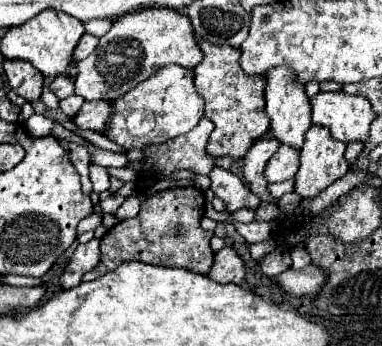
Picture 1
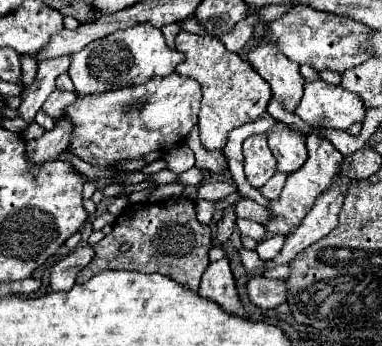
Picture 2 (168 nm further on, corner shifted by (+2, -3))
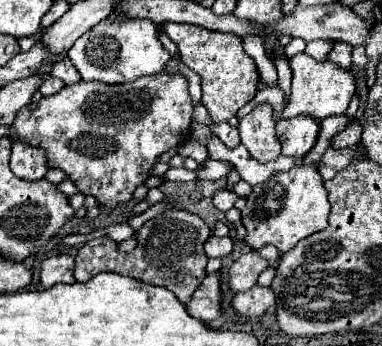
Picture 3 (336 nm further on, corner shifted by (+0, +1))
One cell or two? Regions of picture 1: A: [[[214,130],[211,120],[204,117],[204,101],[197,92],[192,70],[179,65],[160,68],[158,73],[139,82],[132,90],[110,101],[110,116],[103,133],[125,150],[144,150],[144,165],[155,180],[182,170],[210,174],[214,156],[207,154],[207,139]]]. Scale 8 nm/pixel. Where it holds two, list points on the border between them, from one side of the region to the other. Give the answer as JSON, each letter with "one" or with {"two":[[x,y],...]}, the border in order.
{"A":{"two":[[203,116],[186,133],[182,133],[161,144],[149,145],[143,149]]}}

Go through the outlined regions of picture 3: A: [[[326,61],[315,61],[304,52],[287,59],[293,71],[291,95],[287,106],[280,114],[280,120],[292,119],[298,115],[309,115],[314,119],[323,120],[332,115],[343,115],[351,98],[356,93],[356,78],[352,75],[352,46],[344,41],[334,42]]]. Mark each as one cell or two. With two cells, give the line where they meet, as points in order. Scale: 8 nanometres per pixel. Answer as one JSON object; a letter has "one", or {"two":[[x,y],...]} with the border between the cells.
{"A":{"two":[[327,60],[342,68],[350,69]]}}

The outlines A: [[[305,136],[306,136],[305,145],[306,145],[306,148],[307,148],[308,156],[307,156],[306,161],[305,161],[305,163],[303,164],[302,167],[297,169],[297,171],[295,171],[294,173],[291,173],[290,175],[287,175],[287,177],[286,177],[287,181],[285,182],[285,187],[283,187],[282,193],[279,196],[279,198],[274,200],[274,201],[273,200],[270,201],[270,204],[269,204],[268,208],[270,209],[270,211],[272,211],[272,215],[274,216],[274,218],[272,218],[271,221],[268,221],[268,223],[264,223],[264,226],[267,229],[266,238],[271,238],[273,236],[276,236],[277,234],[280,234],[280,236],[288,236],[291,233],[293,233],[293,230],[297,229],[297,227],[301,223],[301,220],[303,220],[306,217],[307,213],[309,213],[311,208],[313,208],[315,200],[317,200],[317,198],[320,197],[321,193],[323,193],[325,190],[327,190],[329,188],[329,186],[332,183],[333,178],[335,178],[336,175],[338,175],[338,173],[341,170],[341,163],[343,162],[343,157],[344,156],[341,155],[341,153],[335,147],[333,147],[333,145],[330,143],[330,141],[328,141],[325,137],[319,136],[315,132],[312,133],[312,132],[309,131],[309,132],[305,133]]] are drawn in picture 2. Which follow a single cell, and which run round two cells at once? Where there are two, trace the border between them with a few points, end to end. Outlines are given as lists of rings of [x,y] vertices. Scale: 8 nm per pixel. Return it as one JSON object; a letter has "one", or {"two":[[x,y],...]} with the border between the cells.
{"A":"one"}

